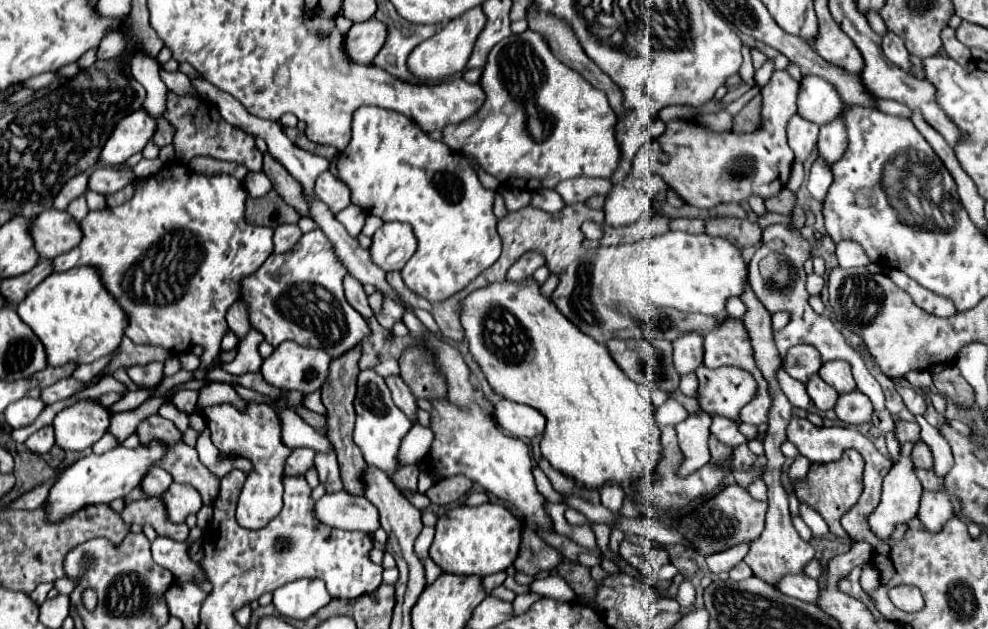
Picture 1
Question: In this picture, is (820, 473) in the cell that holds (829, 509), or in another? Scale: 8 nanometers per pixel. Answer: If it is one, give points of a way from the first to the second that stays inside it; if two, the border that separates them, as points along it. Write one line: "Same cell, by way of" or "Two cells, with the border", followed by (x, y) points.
Same cell, by way of (828, 491)

